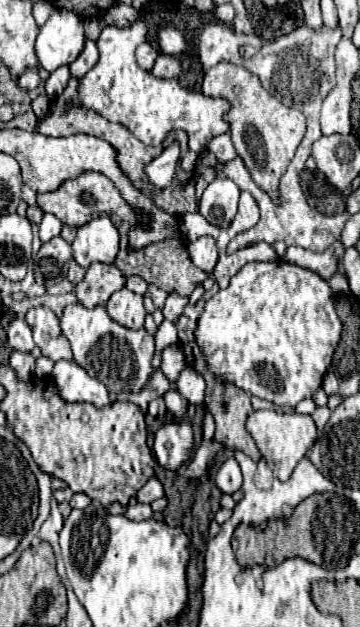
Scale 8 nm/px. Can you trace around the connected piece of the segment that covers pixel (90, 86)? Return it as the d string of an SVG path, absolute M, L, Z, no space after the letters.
M142 19L132 21L128 27L106 25L96 41L100 61L80 79L76 101L108 117L108 121L126 125L146 145L160 145L170 129L184 129L190 137L190 151L202 155L216 135L230 131L230 125L224 121L224 115L230 111L230 101L184 89L178 79L158 79L150 71L142 71L136 63L134 49L144 39L146 23Z

